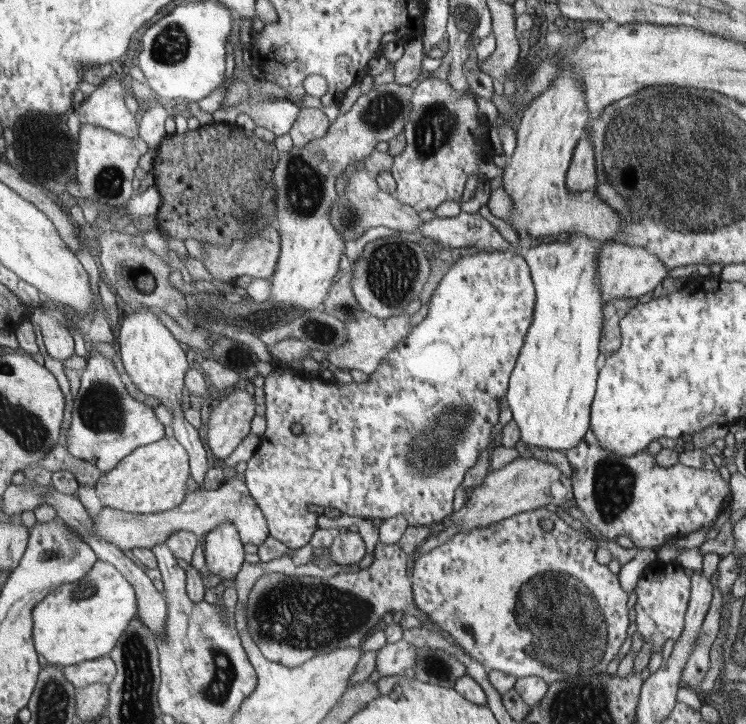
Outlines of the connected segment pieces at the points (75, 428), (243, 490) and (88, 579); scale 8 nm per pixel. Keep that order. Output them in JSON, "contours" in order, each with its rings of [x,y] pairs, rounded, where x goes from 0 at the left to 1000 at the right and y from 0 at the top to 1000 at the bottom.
{"contours":[[[[131,483],[122,486],[115,510],[107,514],[107,537],[99,551],[99,564],[94,566],[97,580],[94,580],[94,591],[88,594],[88,619],[98,633],[117,638],[119,644],[125,642],[137,653],[145,653],[166,633],[173,631],[178,622],[220,605],[220,588],[209,579],[206,564],[197,562],[174,548],[151,499],[137,492]]],[[[320,657],[311,662],[303,662],[291,675],[273,674],[257,677],[252,681],[252,685],[249,685],[249,691],[244,692],[244,696],[224,704],[223,707],[209,710],[180,710],[147,700],[137,700],[134,709],[131,709],[131,711],[123,711],[122,715],[123,721],[126,721],[126,725],[122,727],[122,729],[125,731],[127,740],[164,760],[178,760],[185,756],[204,758],[221,750],[235,733],[241,732],[252,733],[263,740],[276,739],[286,731],[292,731],[296,727],[295,724],[306,724],[306,721],[314,724],[312,727],[319,735],[324,753],[339,751],[349,756],[361,740],[361,724],[355,715],[355,710],[335,682],[328,664]]],[[[131,773],[113,798],[67,816],[56,831],[46,836],[46,895],[51,906],[62,909],[66,917],[80,917],[83,921],[147,906],[147,899],[153,898],[158,884],[164,884],[164,876],[169,874],[180,849],[185,849],[185,826],[178,807],[155,782]]]]}

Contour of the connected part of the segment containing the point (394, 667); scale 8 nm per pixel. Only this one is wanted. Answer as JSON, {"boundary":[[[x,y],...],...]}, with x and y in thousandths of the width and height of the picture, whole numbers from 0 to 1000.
{"boundary":[[[538,883],[529,888],[516,888],[504,903],[504,924],[509,935],[539,932],[544,923],[555,923],[558,892]]]}

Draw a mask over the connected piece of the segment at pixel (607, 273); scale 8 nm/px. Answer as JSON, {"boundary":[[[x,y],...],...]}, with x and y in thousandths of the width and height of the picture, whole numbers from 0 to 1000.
{"boundary":[[[807,334],[802,347],[802,395],[807,401],[811,417],[845,409],[858,410],[875,403],[877,398],[895,381],[895,370],[879,351],[871,351],[863,340],[839,340],[838,336]]]}

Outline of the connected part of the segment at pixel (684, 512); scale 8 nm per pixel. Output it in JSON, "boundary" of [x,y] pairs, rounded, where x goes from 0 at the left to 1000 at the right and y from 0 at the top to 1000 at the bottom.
{"boundary":[[[792,595],[757,630],[768,651],[764,663],[772,702],[815,747],[839,740],[855,758],[885,756],[901,738],[912,744],[936,732],[952,733],[979,682],[979,669],[965,652],[930,648],[913,640],[885,645],[869,623],[845,631],[810,623]]]}

